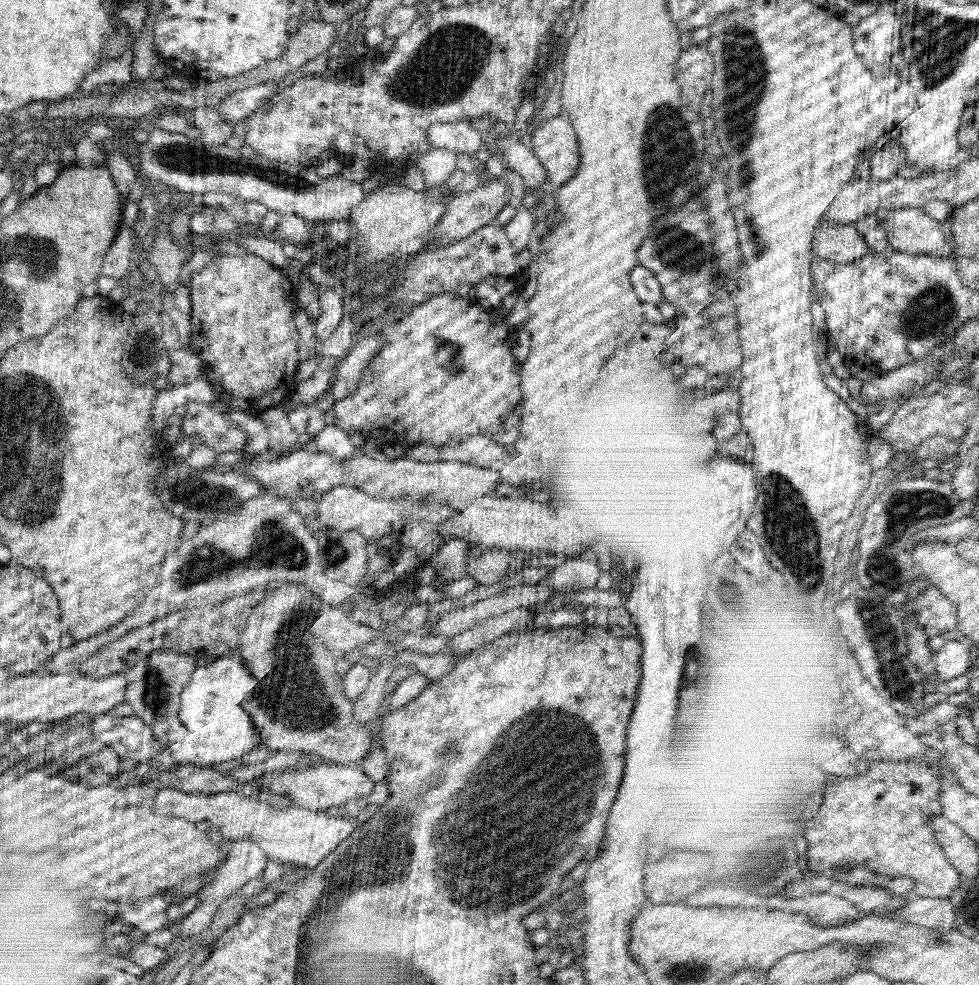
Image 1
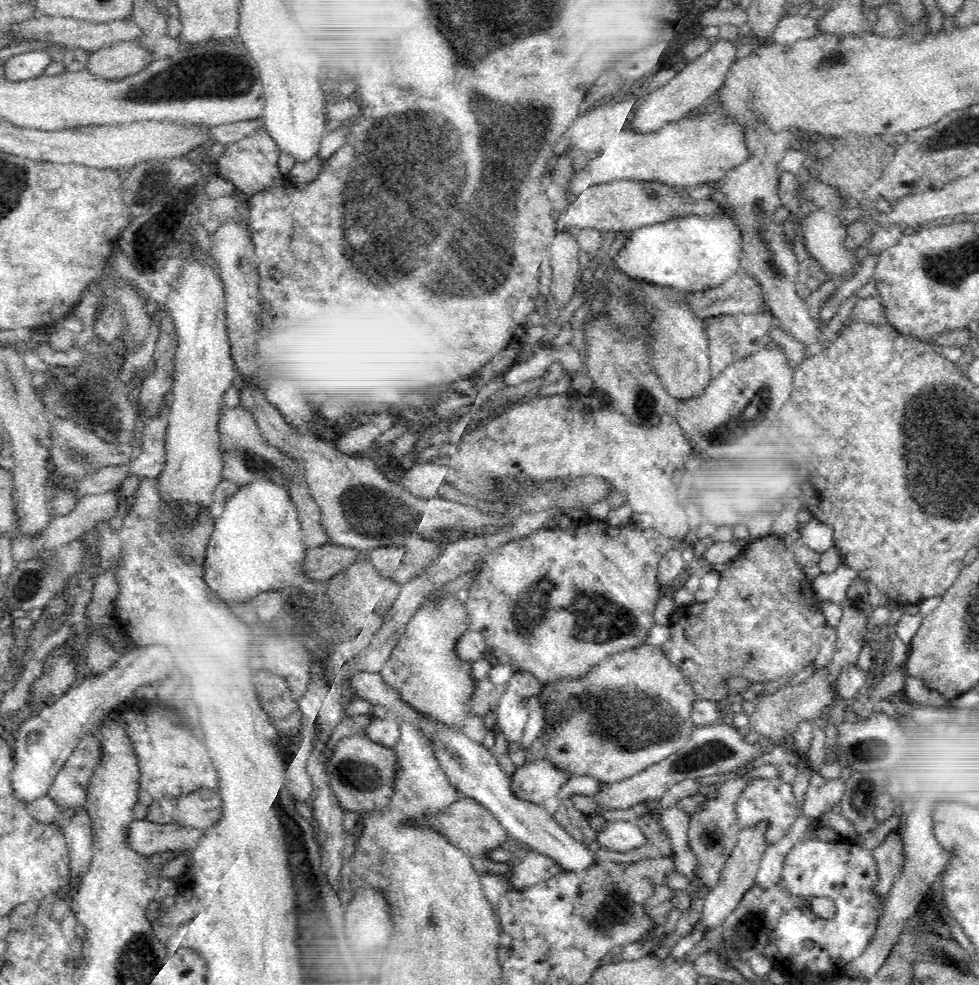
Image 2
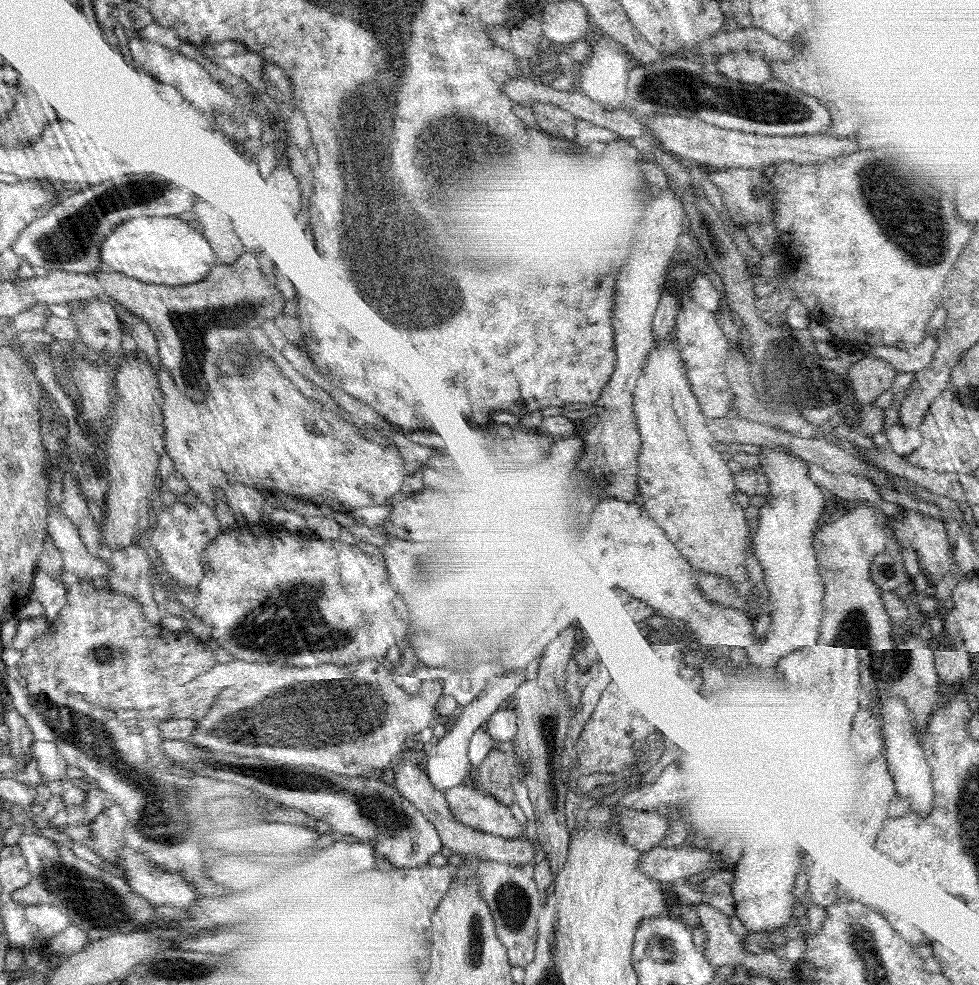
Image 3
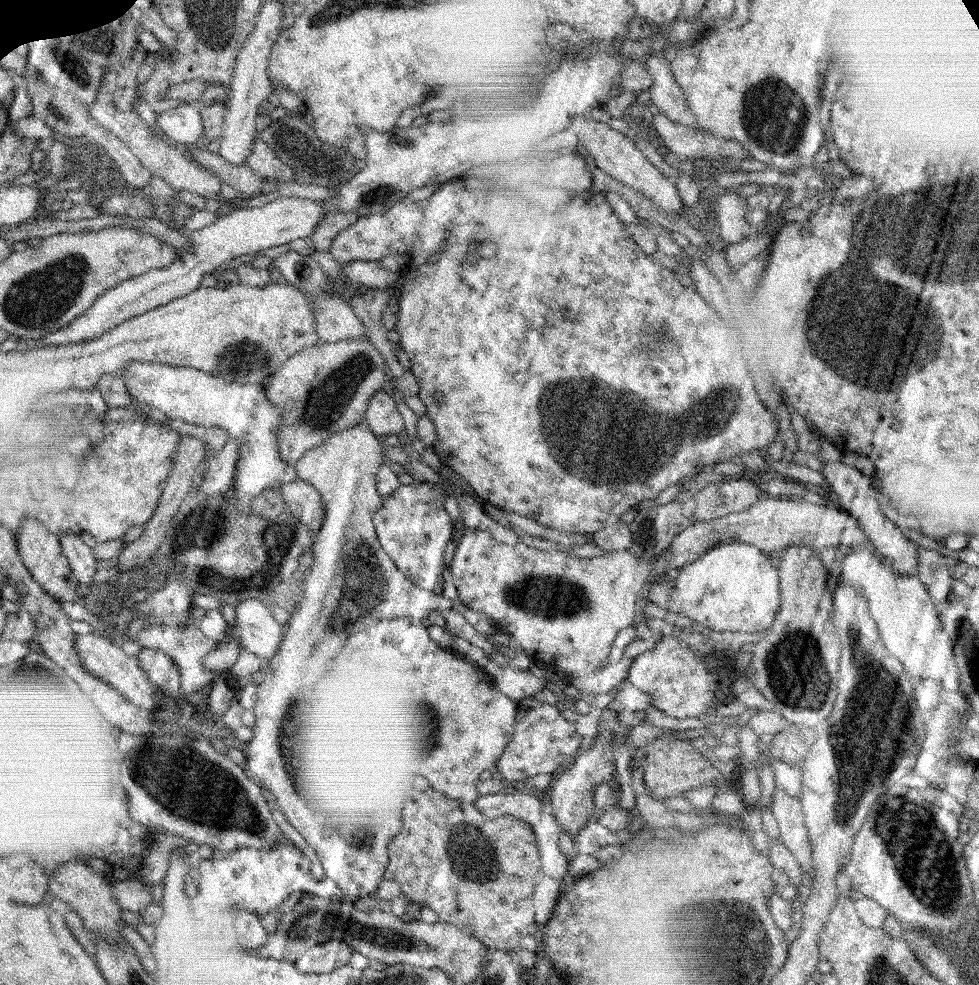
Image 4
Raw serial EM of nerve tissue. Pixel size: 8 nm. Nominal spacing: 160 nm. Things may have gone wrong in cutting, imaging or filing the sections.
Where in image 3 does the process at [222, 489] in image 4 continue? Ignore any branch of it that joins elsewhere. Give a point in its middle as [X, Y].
[554, 660]

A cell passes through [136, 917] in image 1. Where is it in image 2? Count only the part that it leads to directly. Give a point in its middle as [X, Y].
[689, 89]

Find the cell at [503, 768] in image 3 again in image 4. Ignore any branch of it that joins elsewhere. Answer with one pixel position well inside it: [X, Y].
[163, 674]

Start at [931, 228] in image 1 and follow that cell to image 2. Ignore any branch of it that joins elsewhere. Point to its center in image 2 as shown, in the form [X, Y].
[143, 837]

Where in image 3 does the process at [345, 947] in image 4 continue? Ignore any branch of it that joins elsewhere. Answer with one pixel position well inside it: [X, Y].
[105, 840]

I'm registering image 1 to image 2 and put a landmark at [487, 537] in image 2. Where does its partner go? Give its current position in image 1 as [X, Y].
[501, 453]

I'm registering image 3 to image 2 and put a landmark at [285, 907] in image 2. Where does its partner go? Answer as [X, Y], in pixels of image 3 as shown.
[580, 896]

